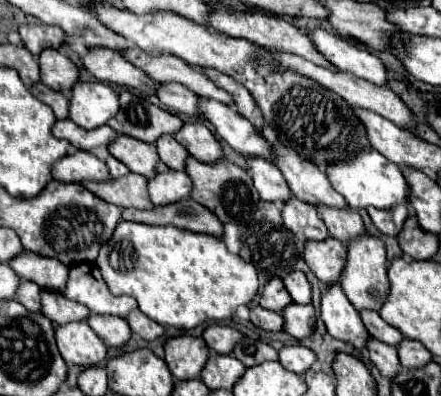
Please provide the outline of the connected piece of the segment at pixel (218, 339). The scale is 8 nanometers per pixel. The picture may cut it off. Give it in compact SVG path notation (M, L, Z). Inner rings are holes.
M213 324L203 332L203 340L217 354L231 354L233 348L243 342L243 334L231 326Z

